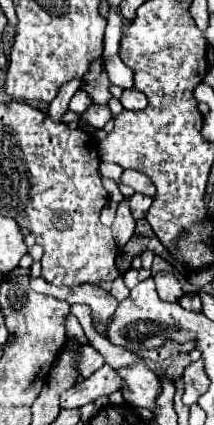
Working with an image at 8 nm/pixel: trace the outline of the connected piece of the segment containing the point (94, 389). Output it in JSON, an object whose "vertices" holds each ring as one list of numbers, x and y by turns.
{"vertices":[[108,364,98,368,90,378,82,380,68,392,60,396,60,406,62,408,82,408,90,402,94,402,100,396,108,396,116,390,122,388,122,378,118,378,116,370]]}

